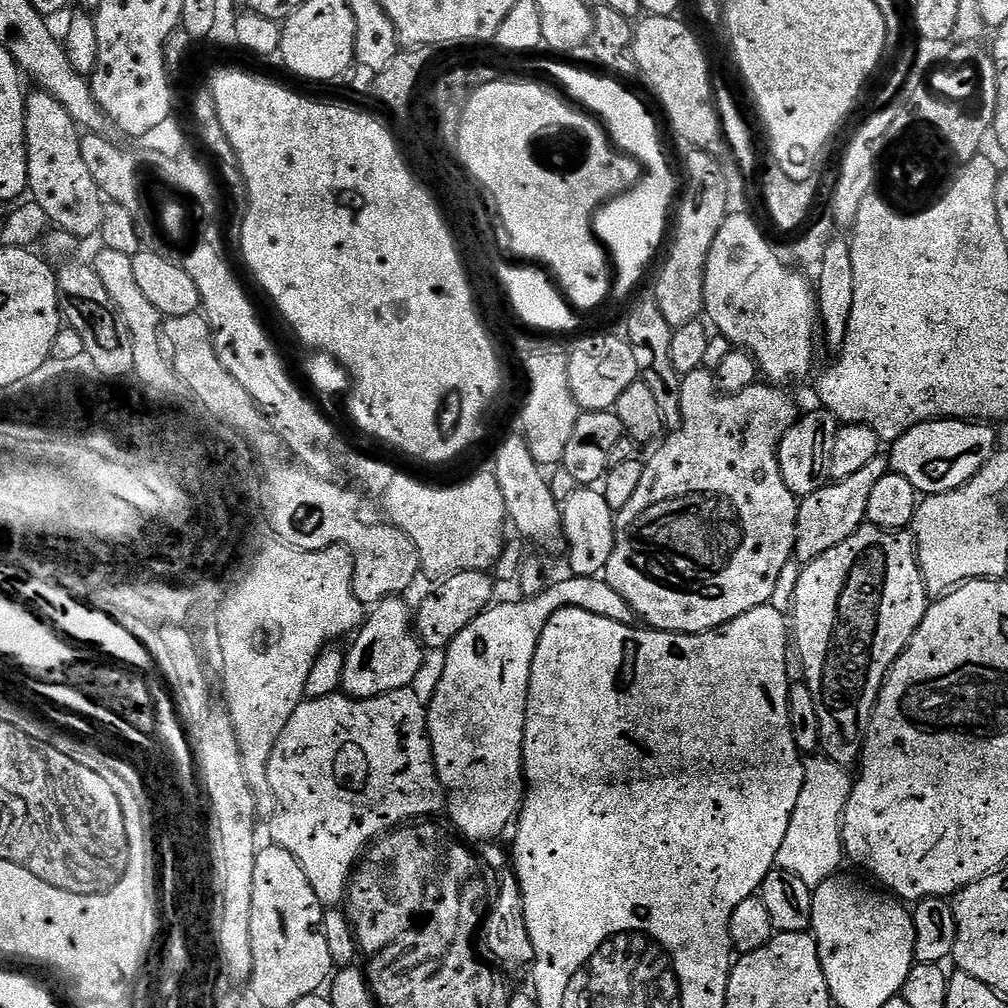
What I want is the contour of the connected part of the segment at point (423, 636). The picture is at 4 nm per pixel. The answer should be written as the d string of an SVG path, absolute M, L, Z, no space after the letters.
M487 571L462 572L446 577L435 585L414 612L414 627L425 649L439 649L442 642L453 640L474 618L478 618L493 603L496 584Z

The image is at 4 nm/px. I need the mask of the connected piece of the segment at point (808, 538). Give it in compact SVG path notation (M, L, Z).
M881 454L870 458L858 474L850 474L850 478L832 480L824 484L814 494L803 497L799 501L800 509L796 519L796 551L795 559L807 562L826 554L826 550L834 550L838 542L846 542L850 534L860 529L866 520L866 506L870 503L870 493L878 483L878 478L887 476L888 467L887 455Z

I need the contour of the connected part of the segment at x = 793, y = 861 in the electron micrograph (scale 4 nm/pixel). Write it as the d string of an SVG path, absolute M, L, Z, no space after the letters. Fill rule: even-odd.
M812 754L804 760L802 794L798 794L798 806L794 806L794 814L790 814L786 838L778 849L776 867L802 878L802 882L814 890L837 875L841 871L840 863L846 860L842 818L854 783L853 777L848 777L848 772L845 765L835 764L823 754Z

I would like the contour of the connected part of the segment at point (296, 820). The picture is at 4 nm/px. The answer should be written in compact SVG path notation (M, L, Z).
M412 687L394 690L368 699L353 699L345 694L323 696L317 700L305 698L298 706L298 710L294 710L294 714L290 714L290 722L286 722L286 730L282 730L282 734L278 734L278 742L274 742L274 750L270 754L268 781L277 807L270 816L270 820L272 820L271 843L277 848L290 850L290 854L294 854L294 858L302 866L314 894L324 906L340 906L345 903L350 877L353 875L362 853L377 837L405 822L416 822L421 818L435 817L432 816L435 812L443 813L446 808L446 793L440 785L440 779L436 777L436 764L432 760L432 743L428 740L428 709L418 700Z

